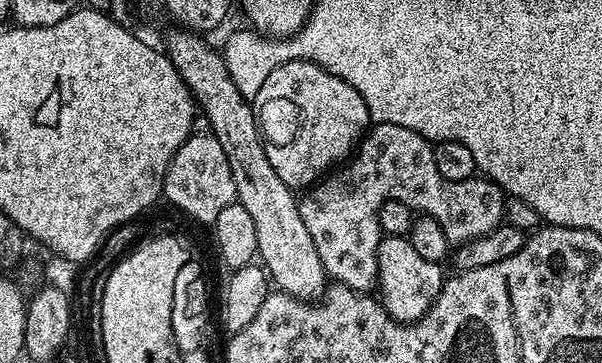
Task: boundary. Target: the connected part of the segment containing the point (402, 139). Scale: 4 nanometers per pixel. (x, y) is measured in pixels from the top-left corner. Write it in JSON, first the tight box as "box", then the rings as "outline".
{"box":[299,123,504,293],"outline":[[[375,123],[364,134],[354,154],[338,169],[332,170],[326,177],[318,180],[304,195],[307,196],[299,199],[301,221],[305,221],[309,237],[313,237],[313,246],[317,248],[317,257],[321,257],[321,265],[334,282],[364,293],[370,292],[379,282],[377,269],[377,249],[381,238],[379,210],[381,205],[385,205],[385,201],[390,199],[401,201],[409,205],[412,212],[431,215],[441,225],[447,242],[451,245],[479,239],[504,222],[503,188],[486,177],[472,177],[465,181],[449,181],[449,177],[441,177],[440,171],[437,170],[435,148],[431,140],[421,137],[421,133],[413,133],[413,129],[405,129],[405,125]]]}

